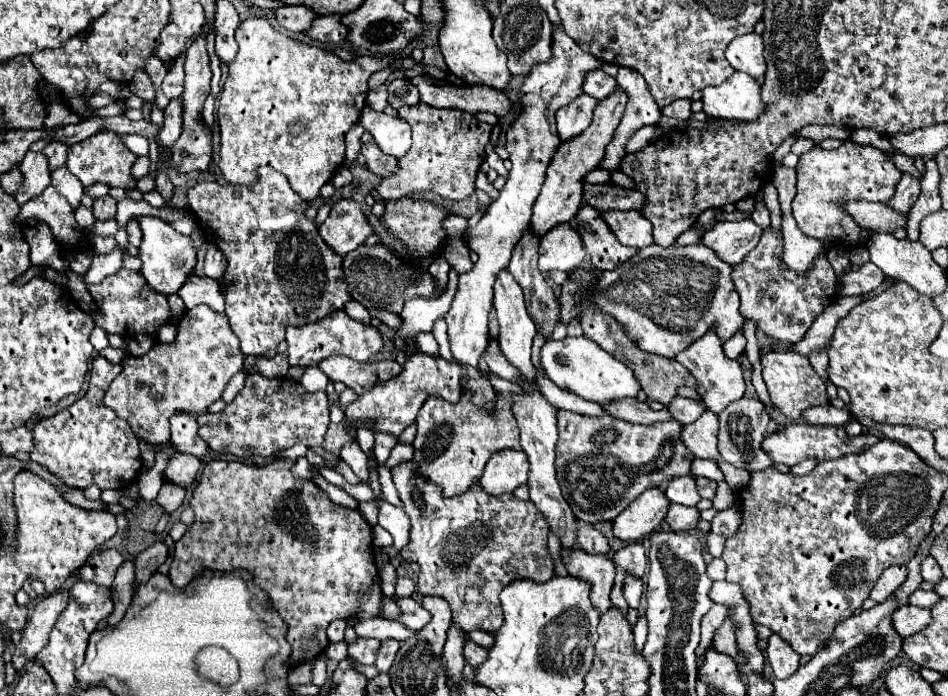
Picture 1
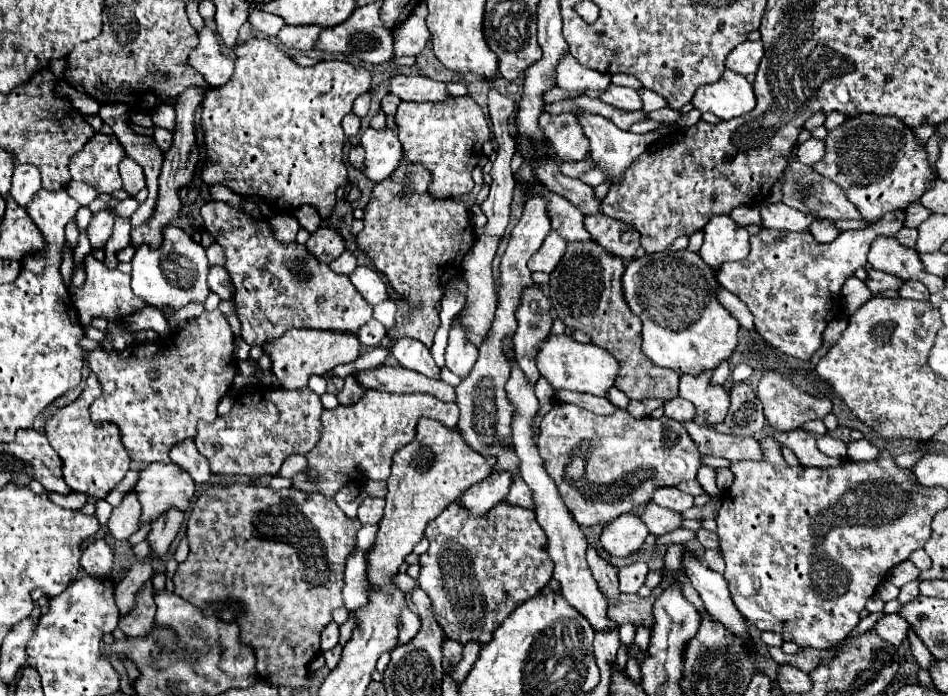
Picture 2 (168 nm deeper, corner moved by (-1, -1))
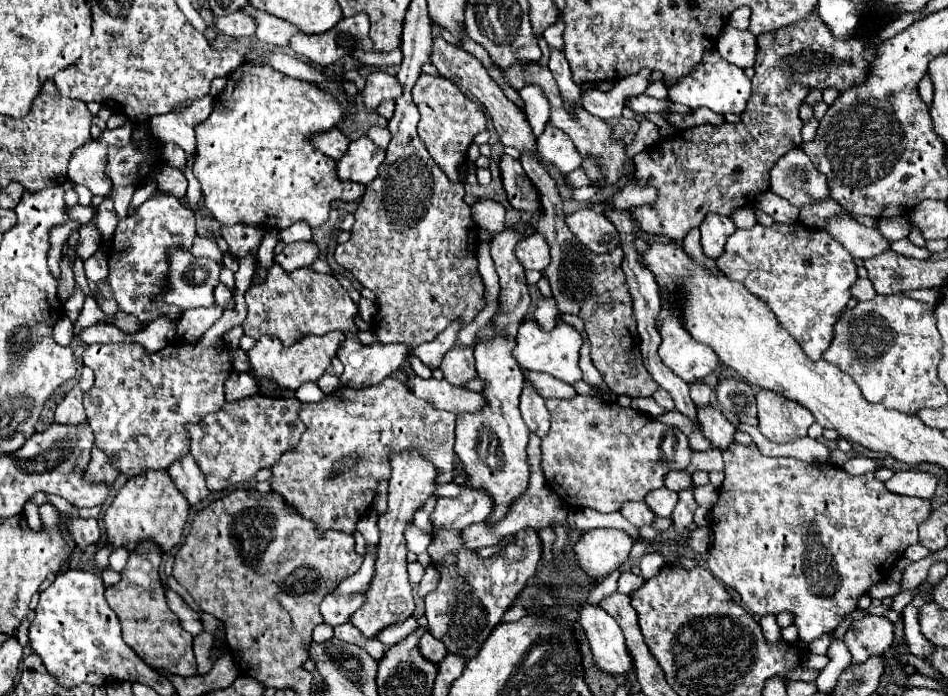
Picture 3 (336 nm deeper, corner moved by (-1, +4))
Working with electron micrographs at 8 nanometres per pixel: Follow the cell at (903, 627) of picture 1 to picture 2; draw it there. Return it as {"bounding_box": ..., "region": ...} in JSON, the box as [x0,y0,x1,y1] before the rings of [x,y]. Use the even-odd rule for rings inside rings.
{"bounding_box":[872,614,908,646],"region":[[[886,614],[886,616],[882,616],[876,622],[876,626],[872,628],[874,634],[878,634],[882,640],[890,642],[892,646],[900,646],[902,644],[902,640],[906,638],[906,630],[908,630],[908,624],[898,614]]]}

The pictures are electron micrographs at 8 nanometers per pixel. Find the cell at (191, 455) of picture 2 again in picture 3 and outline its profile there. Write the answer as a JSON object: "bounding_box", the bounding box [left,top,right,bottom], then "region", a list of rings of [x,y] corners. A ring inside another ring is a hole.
{"bounding_box":[168,453,210,505],"region":[[[190,453],[184,455],[182,459],[174,461],[174,465],[168,467],[168,473],[170,473],[172,481],[176,483],[176,487],[186,495],[186,499],[192,505],[196,505],[198,501],[202,501],[210,495],[206,481],[204,481],[204,475]]]}

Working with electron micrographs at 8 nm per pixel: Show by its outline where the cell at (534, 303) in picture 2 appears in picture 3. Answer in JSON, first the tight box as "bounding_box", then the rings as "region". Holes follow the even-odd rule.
{"bounding_box":[520,379,550,437],"region":[[[528,379],[524,381],[524,389],[520,395],[520,411],[522,411],[522,419],[526,421],[530,431],[534,431],[540,437],[544,437],[548,433],[550,413],[544,405],[544,399],[540,397],[540,393],[534,389],[534,385]]]}

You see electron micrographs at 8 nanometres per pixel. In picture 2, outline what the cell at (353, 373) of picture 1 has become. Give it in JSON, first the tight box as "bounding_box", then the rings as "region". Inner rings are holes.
{"bounding_box":[358,366,456,402],"region":[[[380,366],[372,370],[358,372],[358,380],[366,388],[374,388],[380,392],[396,392],[396,394],[430,394],[440,402],[456,402],[456,392],[442,380],[426,378],[418,372],[406,370],[402,366],[390,368]]]}

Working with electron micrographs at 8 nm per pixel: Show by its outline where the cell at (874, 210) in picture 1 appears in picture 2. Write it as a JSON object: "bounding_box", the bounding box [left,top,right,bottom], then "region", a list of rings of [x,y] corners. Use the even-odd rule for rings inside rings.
{"bounding_box":[782,160,860,220],"region":[[[794,160],[782,178],[782,202],[794,210],[810,214],[814,218],[828,218],[828,220],[860,220],[856,206],[852,206],[846,194],[838,188],[838,184],[830,182],[828,178],[820,176],[814,168]]]}

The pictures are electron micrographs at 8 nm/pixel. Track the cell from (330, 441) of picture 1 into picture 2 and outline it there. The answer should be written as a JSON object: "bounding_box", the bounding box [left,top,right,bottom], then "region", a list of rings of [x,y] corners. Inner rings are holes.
{"bounding_box":[292,390,458,498],"region":[[[366,390],[366,394],[356,404],[350,404],[350,406],[340,404],[334,410],[324,410],[320,442],[314,446],[314,450],[310,450],[310,454],[306,454],[308,466],[292,476],[292,488],[306,494],[324,494],[326,498],[334,498],[334,494],[348,484],[364,484],[368,480],[388,480],[392,454],[414,440],[416,424],[420,418],[438,420],[444,426],[454,428],[458,422],[458,406],[444,404],[432,398],[430,394],[388,394],[388,392]]]}

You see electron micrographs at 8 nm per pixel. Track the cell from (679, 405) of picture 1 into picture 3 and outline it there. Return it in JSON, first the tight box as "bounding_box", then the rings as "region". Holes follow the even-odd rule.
{"bounding_box":[652,389,676,411],"region":[[[658,389],[652,397],[654,397],[654,401],[656,401],[664,411],[674,411],[674,409],[676,409],[674,399],[672,399],[672,397],[670,397],[670,393],[666,393],[664,389]]]}

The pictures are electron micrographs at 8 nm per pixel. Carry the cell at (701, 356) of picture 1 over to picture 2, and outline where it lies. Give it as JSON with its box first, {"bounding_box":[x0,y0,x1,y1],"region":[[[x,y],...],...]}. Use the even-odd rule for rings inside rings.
{"bounding_box":[678,372,730,426],"region":[[[710,372],[700,374],[700,376],[680,378],[678,396],[694,404],[696,420],[708,426],[724,422],[730,398],[722,386],[710,386]]]}

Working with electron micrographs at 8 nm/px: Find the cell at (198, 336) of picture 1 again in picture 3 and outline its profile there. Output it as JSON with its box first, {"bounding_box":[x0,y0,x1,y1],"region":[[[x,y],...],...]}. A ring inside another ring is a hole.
{"bounding_box":[82,257,254,477],"region":[[[250,257],[238,263],[234,307],[224,309],[222,317],[196,343],[176,339],[156,353],[148,353],[140,343],[86,345],[82,359],[96,375],[94,387],[84,397],[88,425],[96,435],[96,445],[104,449],[112,465],[126,477],[148,469],[168,469],[172,461],[190,451],[186,425],[200,421],[226,403],[224,381],[232,375],[232,359],[222,337],[246,317],[244,293],[250,287],[254,271]]]}

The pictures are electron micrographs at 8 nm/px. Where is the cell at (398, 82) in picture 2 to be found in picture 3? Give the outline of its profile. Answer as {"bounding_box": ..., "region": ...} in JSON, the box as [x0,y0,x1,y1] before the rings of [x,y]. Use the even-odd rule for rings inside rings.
{"bounding_box":[362,71,404,109],"region":[[[374,71],[366,77],[366,87],[362,91],[366,109],[374,109],[384,99],[398,99],[404,93],[404,87],[398,79],[386,71]]]}

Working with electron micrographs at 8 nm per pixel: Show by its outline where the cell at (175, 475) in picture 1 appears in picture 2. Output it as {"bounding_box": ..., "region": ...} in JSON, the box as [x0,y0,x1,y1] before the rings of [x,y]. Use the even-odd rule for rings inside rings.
{"bounding_box":[134,462,194,526],"region":[[[172,462],[150,464],[140,472],[134,492],[142,504],[140,526],[144,526],[152,524],[170,508],[186,512],[190,498],[194,496],[194,482],[188,472]]]}

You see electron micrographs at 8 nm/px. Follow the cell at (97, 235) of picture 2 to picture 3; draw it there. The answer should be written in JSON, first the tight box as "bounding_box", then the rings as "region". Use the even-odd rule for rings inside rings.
{"bounding_box":[76,223,102,259],"region":[[[86,223],[80,227],[80,243],[78,243],[78,251],[76,255],[82,259],[88,259],[90,255],[94,255],[100,249],[102,243],[102,233],[96,229],[94,223]]]}

